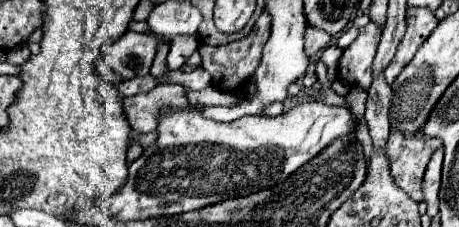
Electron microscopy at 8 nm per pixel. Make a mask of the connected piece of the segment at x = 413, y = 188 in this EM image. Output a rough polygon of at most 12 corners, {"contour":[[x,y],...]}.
{"contour":[[392,132],[386,152],[396,186],[422,200],[424,170],[442,142]]}

